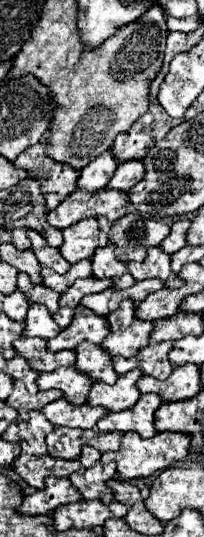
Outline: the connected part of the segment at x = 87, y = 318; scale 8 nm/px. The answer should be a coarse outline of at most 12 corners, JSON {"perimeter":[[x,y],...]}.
{"perimeter":[[78,305],[74,321],[48,341],[50,351],[102,343],[108,319]]}

